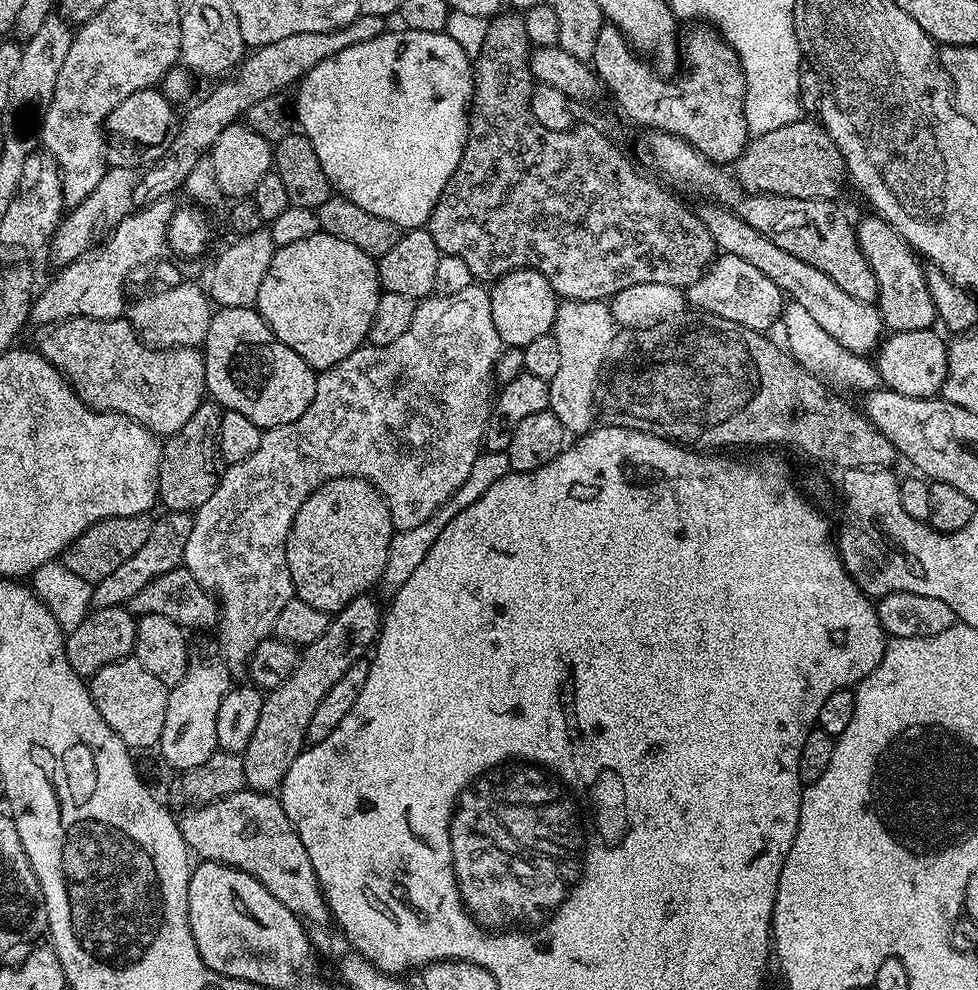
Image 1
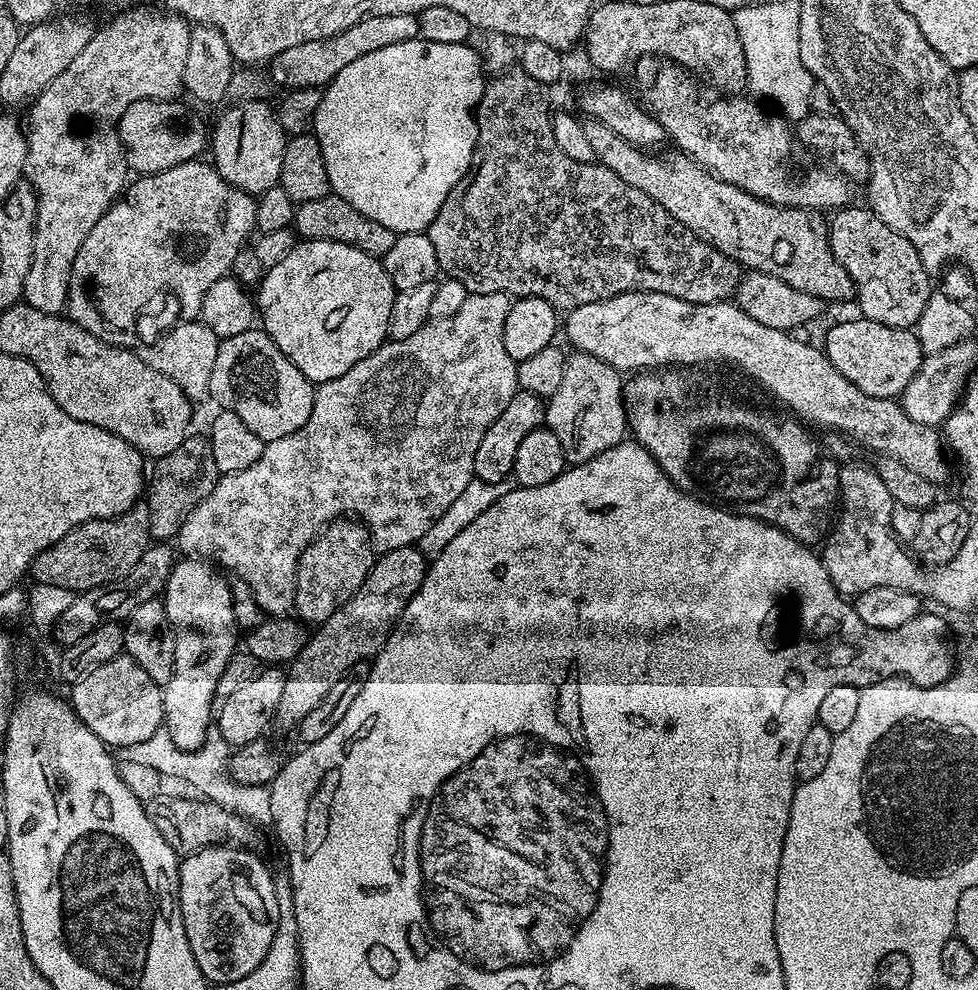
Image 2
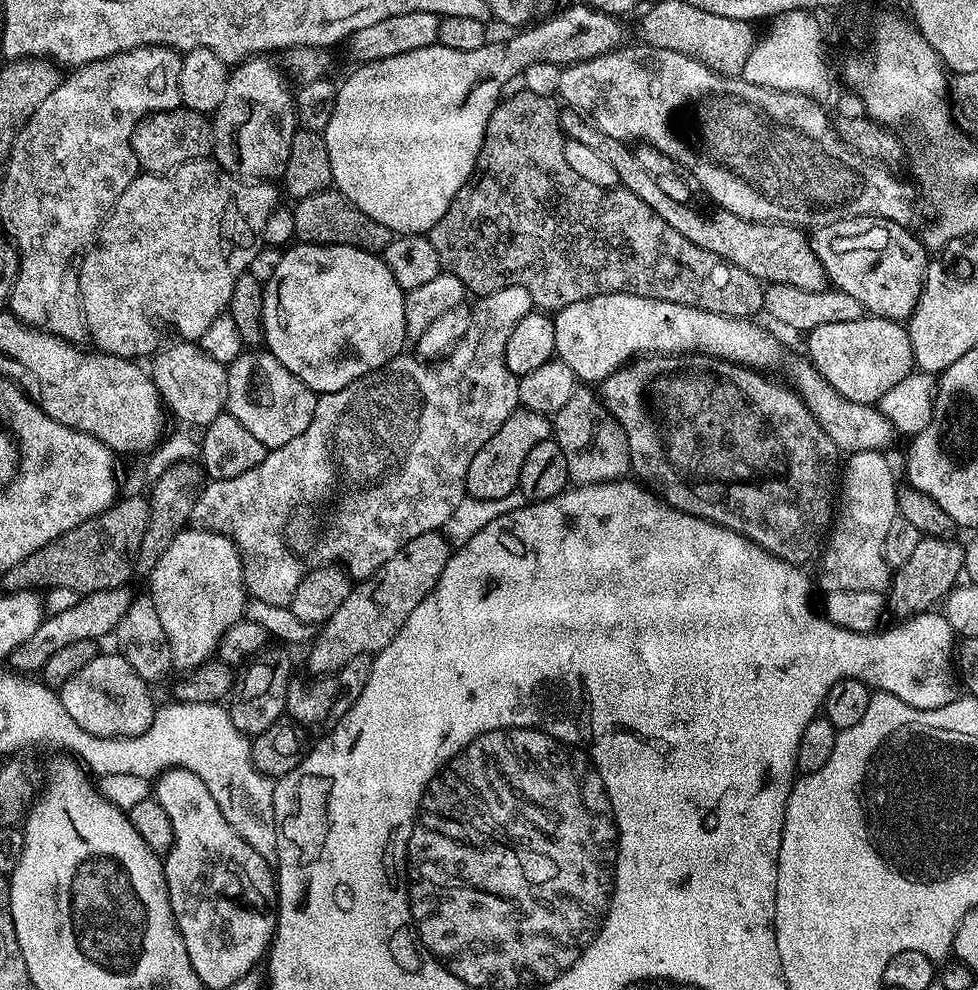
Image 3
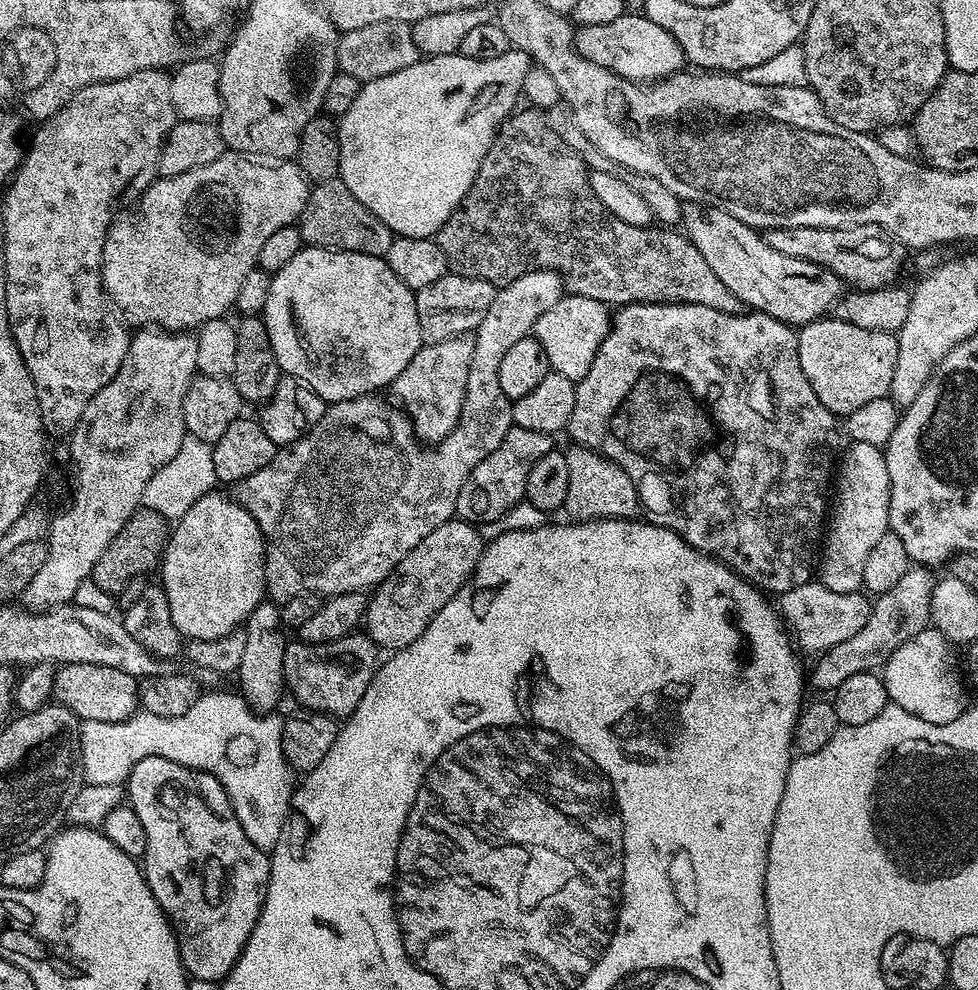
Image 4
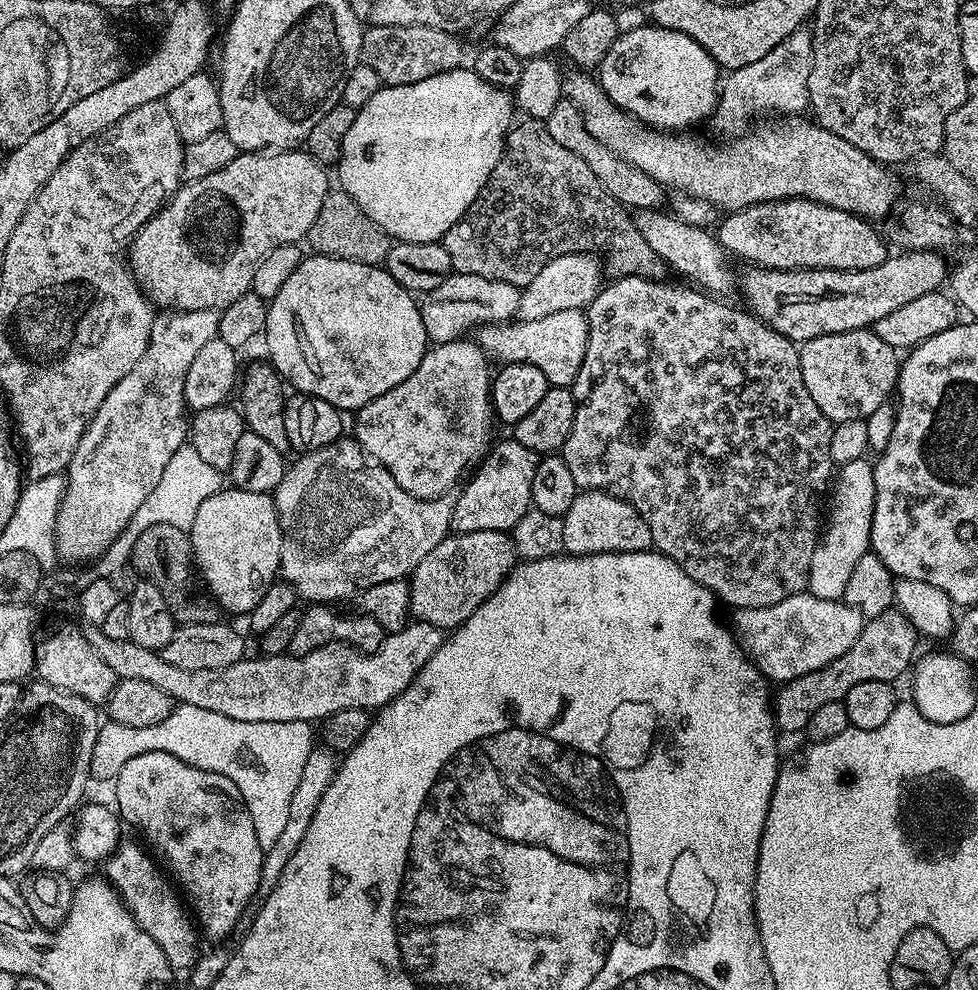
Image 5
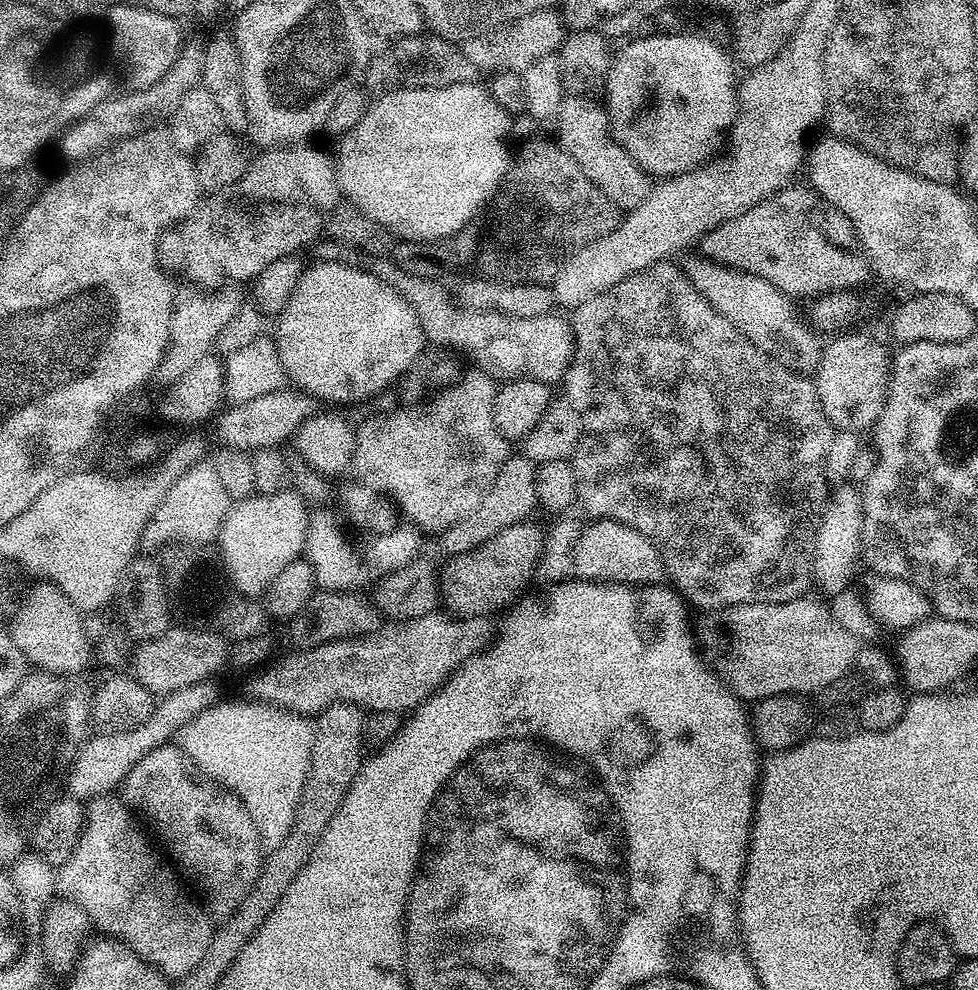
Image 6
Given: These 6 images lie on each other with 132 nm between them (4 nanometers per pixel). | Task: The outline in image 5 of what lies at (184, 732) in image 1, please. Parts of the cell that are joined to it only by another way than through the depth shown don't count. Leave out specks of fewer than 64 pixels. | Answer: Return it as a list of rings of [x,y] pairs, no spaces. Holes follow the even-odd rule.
[[[221,487],[198,506],[190,539],[195,567],[204,575],[211,599],[225,613],[252,613],[262,602],[262,594],[277,583],[284,538],[276,517],[276,501],[269,493]]]

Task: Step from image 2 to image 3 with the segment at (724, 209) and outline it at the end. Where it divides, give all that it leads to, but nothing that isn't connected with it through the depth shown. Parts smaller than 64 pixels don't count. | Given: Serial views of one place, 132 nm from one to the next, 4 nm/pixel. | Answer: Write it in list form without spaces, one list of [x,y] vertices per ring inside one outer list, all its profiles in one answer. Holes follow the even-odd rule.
[[[567,106],[560,108],[560,129],[564,131],[565,137],[574,142],[582,142],[592,147],[614,170],[618,170],[620,184],[629,192],[638,194],[650,210],[662,218],[682,238],[690,238],[694,246],[702,250],[710,250],[727,260],[734,268],[741,268],[750,274],[754,274],[762,282],[768,284],[789,284],[798,286],[798,290],[814,290],[815,292],[825,291],[830,281],[822,262],[818,262],[818,256],[814,254],[811,239],[806,235],[805,229],[796,228],[793,224],[754,224],[750,220],[743,220],[734,214],[723,210],[717,211],[717,216],[702,216],[695,212],[692,206],[674,202],[669,198],[654,178],[646,170],[642,170],[642,162],[638,162],[636,152],[633,151],[625,141],[615,140],[606,134],[602,134],[593,124],[578,114],[578,110]]]

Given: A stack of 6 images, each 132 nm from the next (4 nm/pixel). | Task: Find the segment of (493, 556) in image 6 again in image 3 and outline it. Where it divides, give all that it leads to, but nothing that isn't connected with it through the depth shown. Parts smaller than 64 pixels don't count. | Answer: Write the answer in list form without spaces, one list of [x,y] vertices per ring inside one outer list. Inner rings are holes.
[[[437,530],[410,538],[410,542],[394,554],[394,558],[386,558],[374,575],[367,576],[352,587],[346,602],[342,602],[332,617],[324,621],[310,645],[312,653],[308,656],[308,664],[313,668],[311,671],[316,674],[337,672],[355,656],[377,653],[390,646],[398,630],[402,630],[406,618],[414,614],[418,602],[422,602],[436,588],[453,551],[447,535]]]

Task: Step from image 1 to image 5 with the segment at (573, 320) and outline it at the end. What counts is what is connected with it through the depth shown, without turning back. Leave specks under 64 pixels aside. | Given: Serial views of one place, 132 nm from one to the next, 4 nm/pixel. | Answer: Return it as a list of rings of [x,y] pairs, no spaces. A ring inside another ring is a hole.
[[[577,491],[570,510],[562,517],[563,551],[572,556],[589,556],[599,552],[646,552],[653,547],[650,526],[633,504],[609,492]]]

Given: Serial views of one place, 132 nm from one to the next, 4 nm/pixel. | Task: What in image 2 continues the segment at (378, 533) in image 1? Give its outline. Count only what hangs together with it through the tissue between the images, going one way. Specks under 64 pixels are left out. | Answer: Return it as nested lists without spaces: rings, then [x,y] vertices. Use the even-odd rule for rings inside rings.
[[[352,518],[332,521],[312,543],[306,546],[306,550],[300,555],[300,564],[296,568],[295,615],[308,626],[324,624],[326,618],[330,618],[330,614],[334,614],[334,610],[342,607],[356,593],[358,586],[362,586],[362,582],[373,563],[374,549],[368,535],[368,529]]]

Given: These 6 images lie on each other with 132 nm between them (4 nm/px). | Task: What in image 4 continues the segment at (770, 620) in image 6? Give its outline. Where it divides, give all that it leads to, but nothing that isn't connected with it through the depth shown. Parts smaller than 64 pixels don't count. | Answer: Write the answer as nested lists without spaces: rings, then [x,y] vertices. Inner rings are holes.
[[[809,582],[783,593],[779,600],[778,611],[795,647],[801,653],[811,654],[822,653],[838,646],[838,642],[846,642],[846,638],[854,638],[854,634],[866,626],[866,618],[870,618],[872,609],[869,597],[863,591],[838,594],[819,582]]]

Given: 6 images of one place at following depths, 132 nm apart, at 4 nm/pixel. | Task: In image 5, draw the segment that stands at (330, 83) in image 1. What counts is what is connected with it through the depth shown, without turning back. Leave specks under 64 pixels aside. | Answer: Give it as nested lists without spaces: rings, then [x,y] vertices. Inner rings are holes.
[[[647,27],[621,31],[606,50],[598,69],[604,93],[622,111],[653,130],[688,130],[699,120],[707,121],[716,110],[722,83],[714,58],[686,34]],[[468,66],[436,73],[433,77],[424,78],[410,85],[382,86],[378,90],[378,94],[374,94],[374,98],[370,98],[370,102],[366,102],[360,107],[354,118],[354,126],[350,126],[350,130],[346,130],[346,138],[342,142],[338,161],[338,169],[340,168],[339,187],[346,194],[350,194],[350,198],[354,198],[354,202],[358,202],[358,206],[362,206],[364,213],[370,218],[374,218],[374,222],[378,222],[378,226],[382,226],[382,230],[386,230],[386,234],[391,236],[393,241],[443,241],[444,235],[450,230],[450,226],[454,226],[454,222],[462,219],[468,212],[468,207],[480,197],[480,192],[490,178],[494,166],[498,166],[500,155],[504,153],[504,137],[507,136],[509,128],[514,123],[512,112],[514,113],[514,100],[509,89],[499,88],[490,82],[486,82]]]

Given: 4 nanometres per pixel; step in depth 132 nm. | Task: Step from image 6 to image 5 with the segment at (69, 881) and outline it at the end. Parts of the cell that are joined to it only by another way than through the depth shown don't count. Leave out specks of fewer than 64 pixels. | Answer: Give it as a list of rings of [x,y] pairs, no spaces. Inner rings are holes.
[[[124,842],[111,856],[107,857],[103,865],[105,866],[103,875],[119,892],[124,905],[132,911],[132,917],[136,919],[138,926],[142,926],[142,930],[146,930],[146,934],[150,934],[150,938],[154,938],[154,942],[162,946],[162,954],[166,954],[166,962],[170,962],[173,970],[180,970],[180,968],[191,970],[202,955],[202,947],[200,948],[202,936],[185,901],[178,895],[177,889],[170,883],[161,865],[157,864],[138,845]]]

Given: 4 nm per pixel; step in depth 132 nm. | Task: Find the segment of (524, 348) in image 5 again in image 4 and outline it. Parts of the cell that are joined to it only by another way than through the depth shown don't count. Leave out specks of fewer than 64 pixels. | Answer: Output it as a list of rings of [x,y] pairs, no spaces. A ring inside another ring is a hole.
[[[565,294],[554,306],[550,306],[550,310],[546,310],[546,314],[542,314],[542,318],[538,318],[531,335],[535,336],[542,350],[546,350],[551,371],[578,381],[590,370],[590,362],[594,362],[594,354],[608,336],[609,327],[609,305],[594,298]]]

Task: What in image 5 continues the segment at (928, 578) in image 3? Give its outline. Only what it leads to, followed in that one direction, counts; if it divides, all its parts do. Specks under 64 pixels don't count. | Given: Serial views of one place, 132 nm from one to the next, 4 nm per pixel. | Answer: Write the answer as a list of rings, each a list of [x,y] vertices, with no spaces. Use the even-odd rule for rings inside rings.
[[[889,610],[871,617],[865,623],[862,634],[858,634],[858,642],[854,642],[854,646],[850,646],[850,650],[846,650],[842,658],[834,658],[834,662],[822,666],[822,670],[787,681],[781,687],[784,689],[775,693],[774,715],[777,729],[781,733],[803,733],[814,710],[827,706],[830,702],[844,701],[846,694],[850,694],[850,686],[858,686],[858,682],[896,682],[907,668],[909,671],[913,667],[914,657],[917,655],[916,640],[918,641],[917,630],[904,617],[903,612]]]

